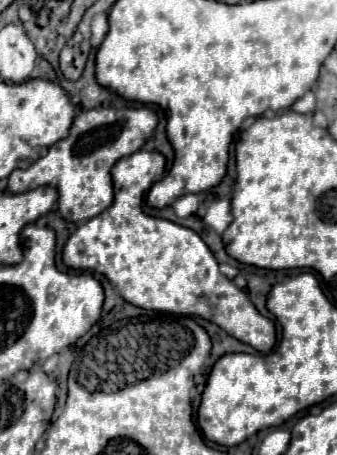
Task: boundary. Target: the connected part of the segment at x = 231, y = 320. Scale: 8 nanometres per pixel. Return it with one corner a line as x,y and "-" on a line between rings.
136,151
124,159
120,159
112,167
112,181
114,181
114,203
100,215
92,217
84,225
80,225
64,245
62,261
64,265
80,271
94,271
104,277
118,289
118,293
132,305
152,311
168,311
176,315
198,315
228,331
242,343
248,343
260,353
268,353
276,343
276,327
274,323
260,315
250,301
244,289
238,289
226,275
220,273
218,261
208,245
200,239
200,235
188,227
176,225
168,219
156,219
142,211
144,193
152,187
152,183
164,173
166,159
158,151

